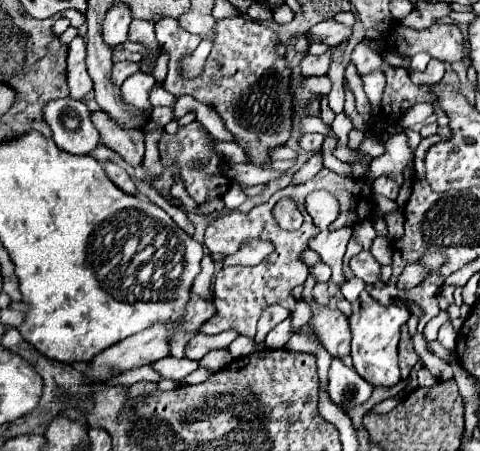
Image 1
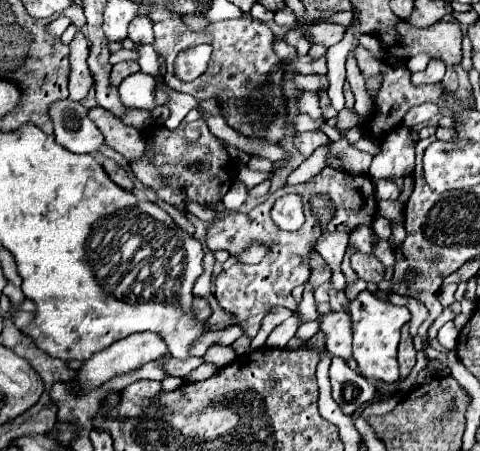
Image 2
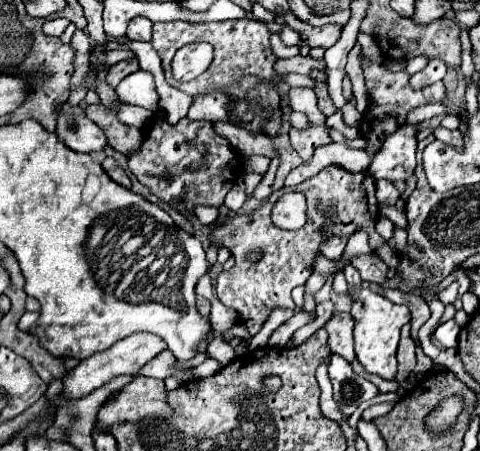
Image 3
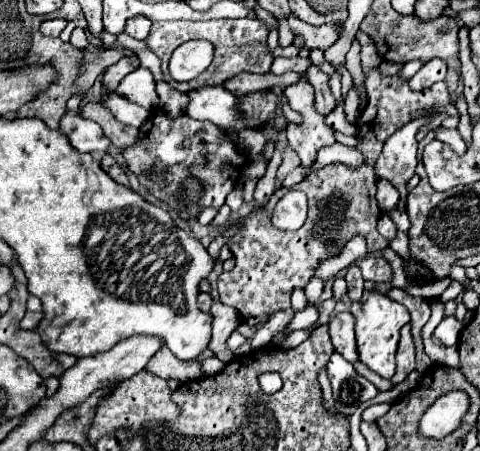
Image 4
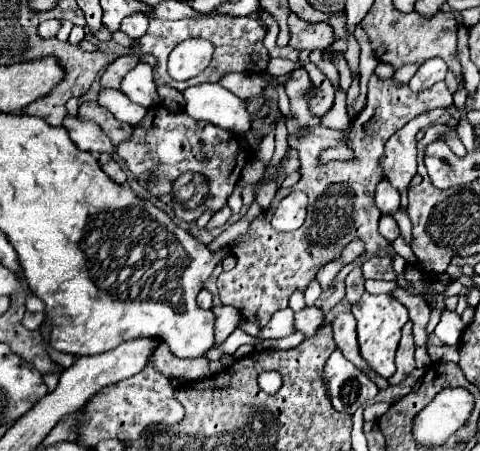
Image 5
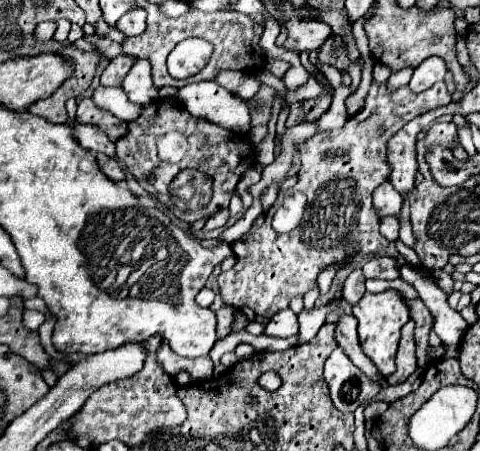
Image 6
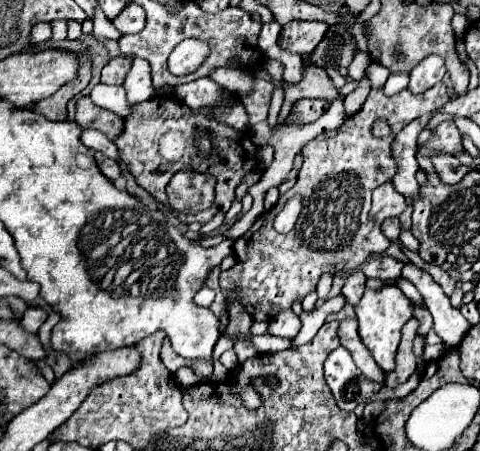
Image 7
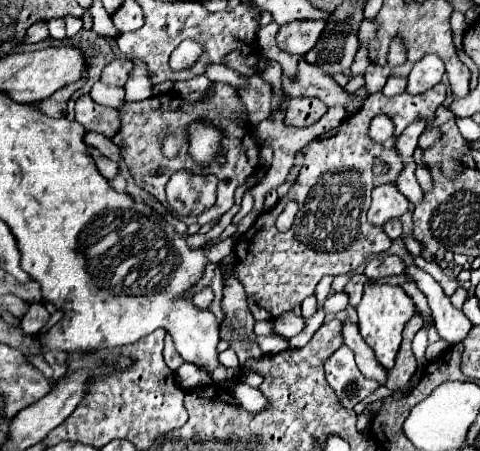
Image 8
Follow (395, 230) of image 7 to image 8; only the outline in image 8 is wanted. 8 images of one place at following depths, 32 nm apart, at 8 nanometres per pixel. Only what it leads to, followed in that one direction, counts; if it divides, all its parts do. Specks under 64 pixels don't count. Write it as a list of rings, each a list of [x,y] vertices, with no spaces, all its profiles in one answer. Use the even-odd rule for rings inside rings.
[[[392,219],[387,221],[383,225],[383,230],[388,234],[388,238],[390,240],[396,240],[396,238],[400,238],[400,234],[402,234],[402,225],[399,219]]]

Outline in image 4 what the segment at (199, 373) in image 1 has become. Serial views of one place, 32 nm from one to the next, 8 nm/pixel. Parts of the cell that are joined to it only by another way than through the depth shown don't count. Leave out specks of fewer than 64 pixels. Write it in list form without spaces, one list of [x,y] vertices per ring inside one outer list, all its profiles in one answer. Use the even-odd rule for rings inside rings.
[[[208,358],[202,362],[202,371],[205,376],[213,376],[222,371],[225,364],[217,358]]]

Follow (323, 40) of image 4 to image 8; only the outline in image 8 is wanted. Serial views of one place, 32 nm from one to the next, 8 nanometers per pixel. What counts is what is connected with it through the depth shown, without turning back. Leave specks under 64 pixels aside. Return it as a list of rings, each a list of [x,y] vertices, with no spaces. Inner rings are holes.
[[[316,20],[288,22],[280,28],[280,32],[276,36],[276,44],[278,44],[280,50],[284,50],[288,54],[304,56],[306,52],[310,52],[316,46],[324,28],[326,28],[324,20],[318,20],[318,22]]]

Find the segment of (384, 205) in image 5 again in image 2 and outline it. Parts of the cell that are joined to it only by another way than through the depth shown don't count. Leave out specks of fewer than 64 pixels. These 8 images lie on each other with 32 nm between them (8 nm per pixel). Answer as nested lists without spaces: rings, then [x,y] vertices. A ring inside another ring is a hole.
[[[382,178],[382,180],[374,180],[374,194],[376,194],[376,198],[396,200],[398,194],[400,194],[400,190],[398,190],[398,186],[394,184],[394,180]]]

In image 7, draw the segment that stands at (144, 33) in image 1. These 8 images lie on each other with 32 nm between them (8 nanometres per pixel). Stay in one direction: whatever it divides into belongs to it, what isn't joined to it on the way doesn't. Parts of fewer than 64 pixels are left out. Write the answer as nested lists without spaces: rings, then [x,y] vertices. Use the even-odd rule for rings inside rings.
[[[130,4],[118,18],[116,18],[116,28],[122,32],[122,34],[138,34],[140,28],[144,28],[146,24],[146,12],[144,8],[140,8],[138,4]]]

